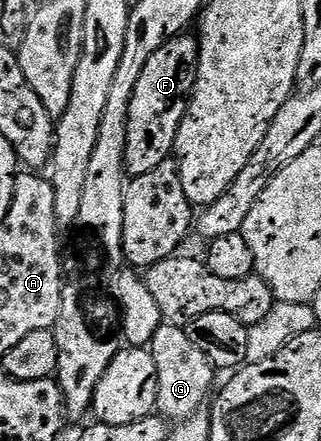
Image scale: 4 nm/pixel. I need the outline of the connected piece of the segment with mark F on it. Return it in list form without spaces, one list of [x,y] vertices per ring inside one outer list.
[[[191,34],[176,35],[142,69],[134,97],[130,97],[130,113],[126,129],[126,171],[129,176],[150,173],[150,169],[173,158],[182,117],[188,113],[188,103],[196,84],[200,64],[200,44]]]

